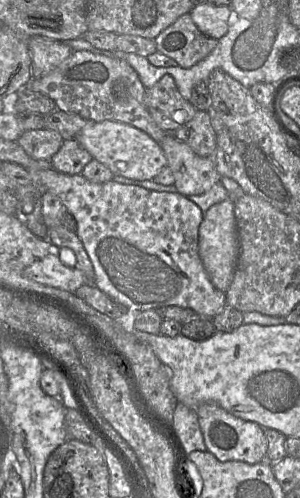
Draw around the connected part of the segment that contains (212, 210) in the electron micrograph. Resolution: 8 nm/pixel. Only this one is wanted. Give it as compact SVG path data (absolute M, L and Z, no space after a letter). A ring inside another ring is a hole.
M227 199L214 204L205 212L199 228L199 255L212 284L226 293L230 287L239 257L239 240L234 214L235 202Z

